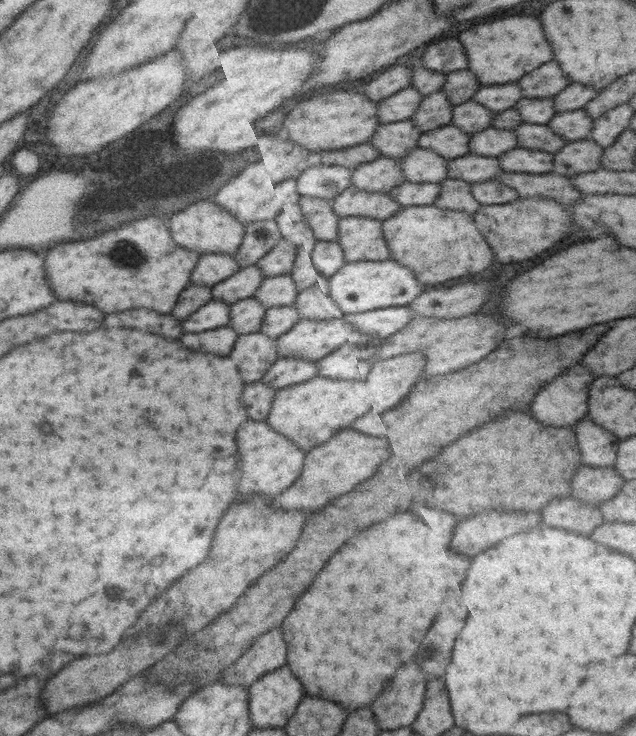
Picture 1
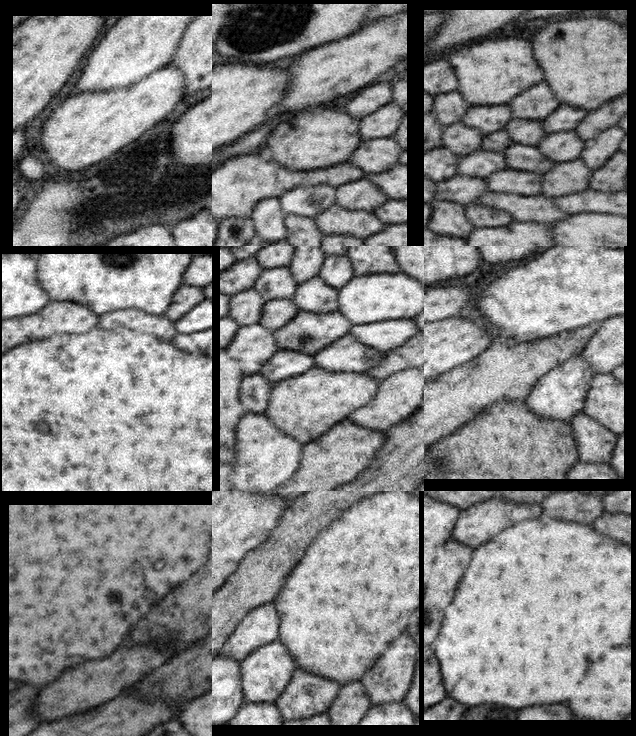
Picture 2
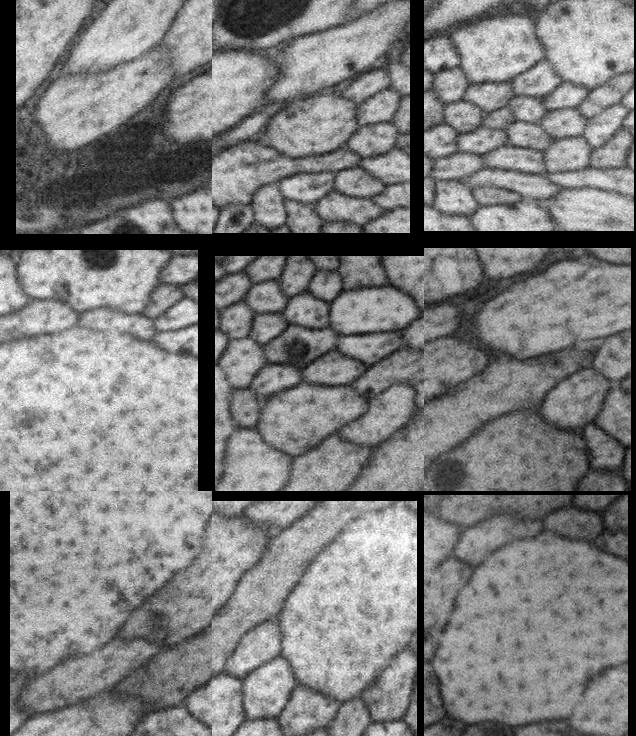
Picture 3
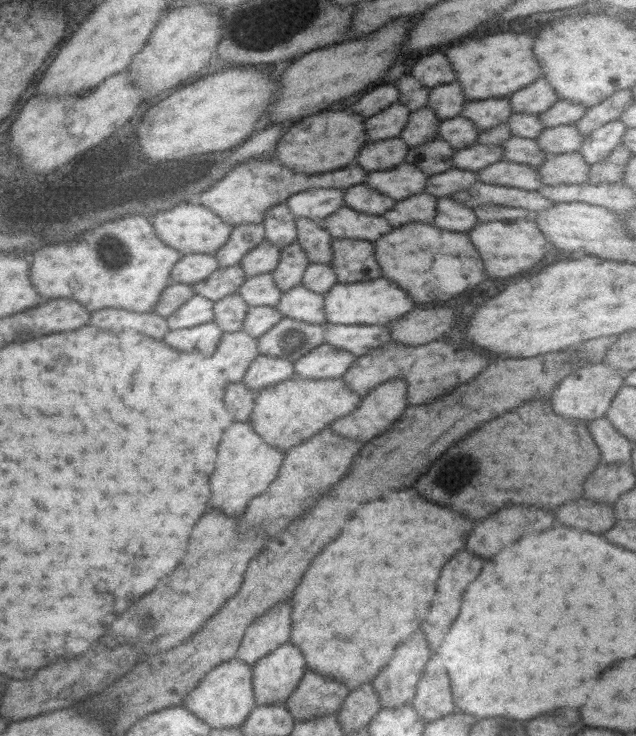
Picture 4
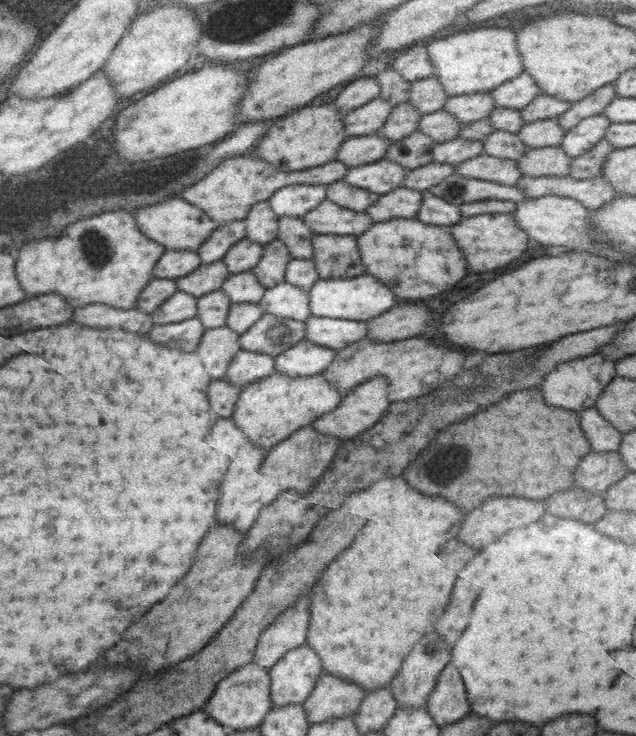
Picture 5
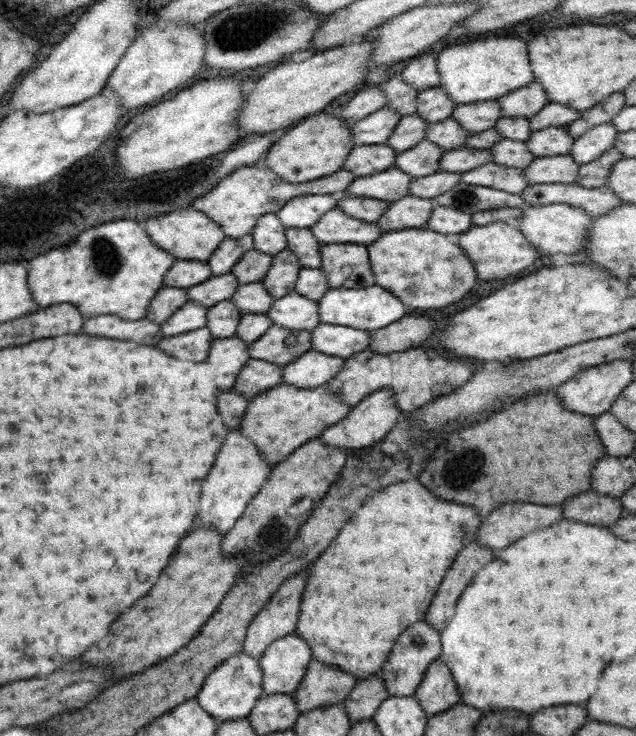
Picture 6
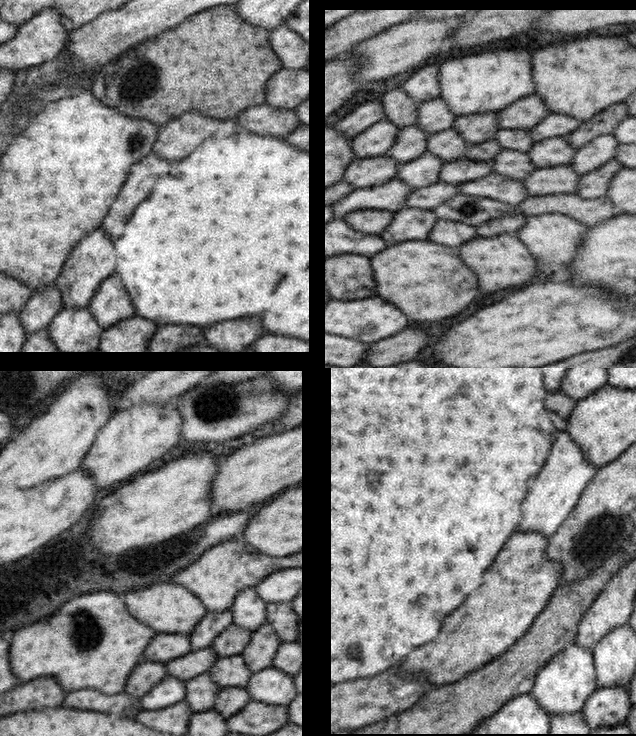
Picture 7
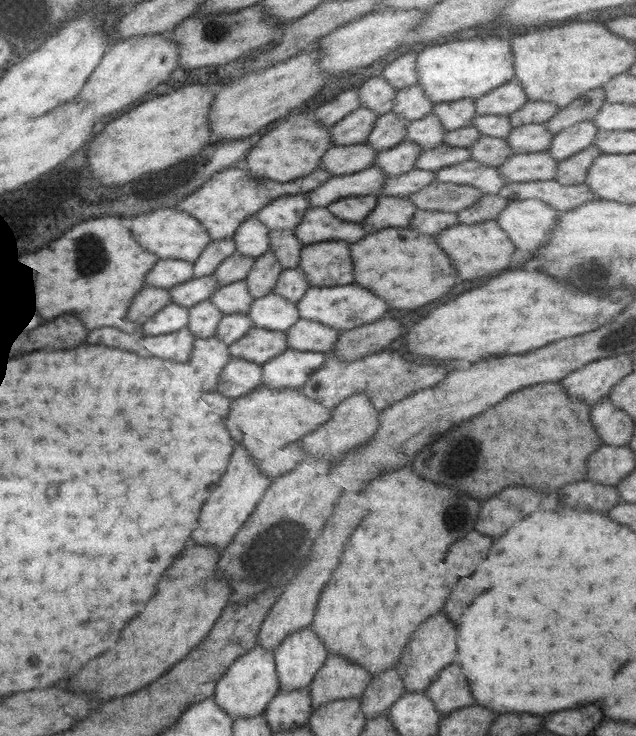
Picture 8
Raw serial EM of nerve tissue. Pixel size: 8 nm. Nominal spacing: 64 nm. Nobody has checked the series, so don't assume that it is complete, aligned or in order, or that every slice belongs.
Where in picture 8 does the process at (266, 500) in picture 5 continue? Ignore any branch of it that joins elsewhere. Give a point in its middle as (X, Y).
(234, 501)

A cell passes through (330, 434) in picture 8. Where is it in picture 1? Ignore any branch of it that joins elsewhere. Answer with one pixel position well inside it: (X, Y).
(390, 380)

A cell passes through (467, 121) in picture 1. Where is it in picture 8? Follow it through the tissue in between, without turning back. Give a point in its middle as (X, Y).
(428, 133)

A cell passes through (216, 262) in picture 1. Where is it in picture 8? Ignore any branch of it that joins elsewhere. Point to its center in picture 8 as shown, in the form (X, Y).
(166, 274)

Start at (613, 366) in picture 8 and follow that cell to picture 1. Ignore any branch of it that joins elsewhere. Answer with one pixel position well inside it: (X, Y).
(563, 401)

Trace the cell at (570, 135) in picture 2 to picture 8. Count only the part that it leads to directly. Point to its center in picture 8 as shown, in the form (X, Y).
(532, 138)

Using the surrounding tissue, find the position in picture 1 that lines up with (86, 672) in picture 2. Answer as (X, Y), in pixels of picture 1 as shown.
(82, 670)

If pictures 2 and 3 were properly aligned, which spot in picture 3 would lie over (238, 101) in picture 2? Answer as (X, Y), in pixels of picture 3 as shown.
(241, 84)

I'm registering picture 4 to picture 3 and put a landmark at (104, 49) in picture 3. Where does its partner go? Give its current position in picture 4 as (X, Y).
(89, 61)

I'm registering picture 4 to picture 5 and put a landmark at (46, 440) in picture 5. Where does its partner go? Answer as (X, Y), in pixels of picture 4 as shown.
(33, 433)

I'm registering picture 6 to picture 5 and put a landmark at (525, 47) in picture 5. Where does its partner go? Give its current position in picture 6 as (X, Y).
(538, 54)

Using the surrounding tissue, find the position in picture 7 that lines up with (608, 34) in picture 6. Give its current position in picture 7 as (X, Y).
(614, 43)

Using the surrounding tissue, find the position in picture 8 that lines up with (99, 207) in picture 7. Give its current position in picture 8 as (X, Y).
(437, 597)

